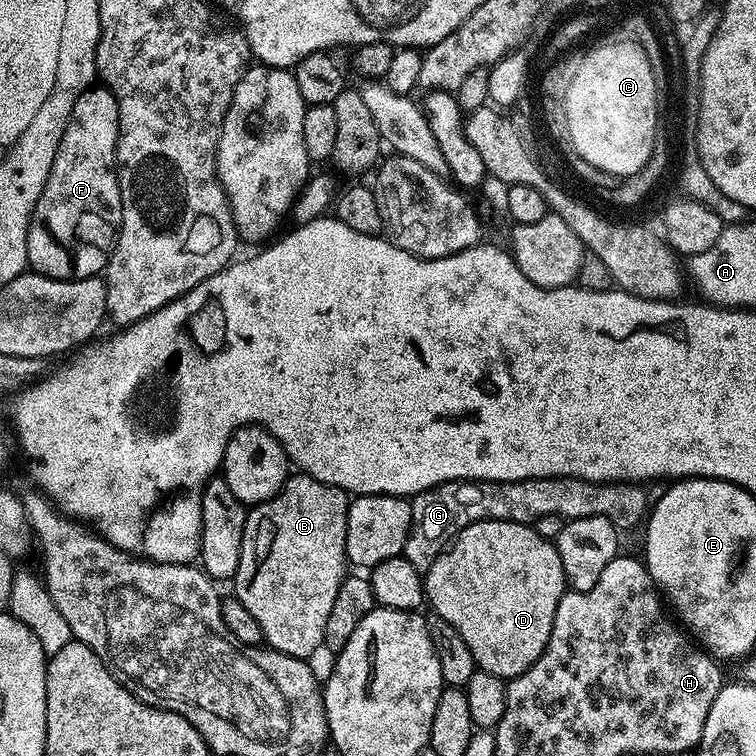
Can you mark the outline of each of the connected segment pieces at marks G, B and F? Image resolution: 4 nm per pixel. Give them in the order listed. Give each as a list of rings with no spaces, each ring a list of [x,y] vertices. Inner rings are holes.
[[[551,476],[541,480],[494,480],[491,482],[453,480],[451,484],[440,484],[436,488],[427,488],[426,491],[418,492],[411,497],[412,529],[402,554],[408,559],[410,566],[414,566],[414,570],[418,570],[421,574],[428,572],[430,566],[434,566],[434,558],[438,558],[438,554],[451,544],[453,538],[466,526],[479,520],[505,520],[506,522],[535,525],[536,520],[546,518],[546,514],[559,516],[565,522],[578,518],[601,516],[610,518],[610,522],[618,530],[632,528],[639,520],[641,523],[645,519],[650,508],[650,499],[648,500],[647,494],[640,488],[643,487],[636,482],[595,484],[573,476]]]
[[[292,474],[269,500],[253,504],[247,509],[246,526],[242,530],[242,555],[238,558],[238,570],[234,577],[234,585],[236,584],[234,595],[242,602],[242,606],[246,606],[246,610],[250,610],[250,614],[258,621],[258,626],[262,626],[264,644],[273,648],[275,652],[287,656],[312,658],[316,651],[321,651],[326,634],[326,617],[330,615],[330,609],[334,606],[334,597],[338,594],[338,586],[342,586],[346,575],[346,518],[349,503],[349,493],[343,492],[338,486],[318,482],[318,478],[313,476]]]
[[[93,86],[78,94],[74,110],[42,198],[32,211],[28,227],[28,268],[51,280],[81,280],[100,276],[108,265],[116,234],[122,222],[122,194],[116,167],[116,144],[120,141],[118,102],[103,86]]]

